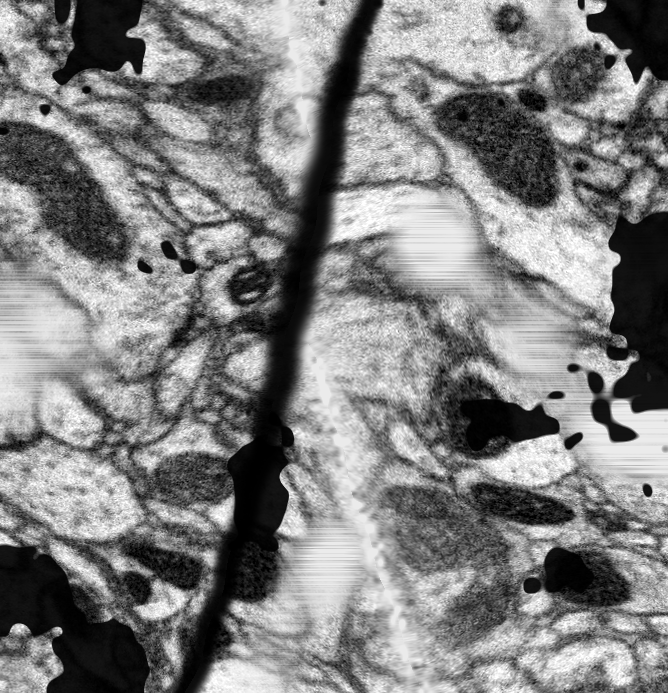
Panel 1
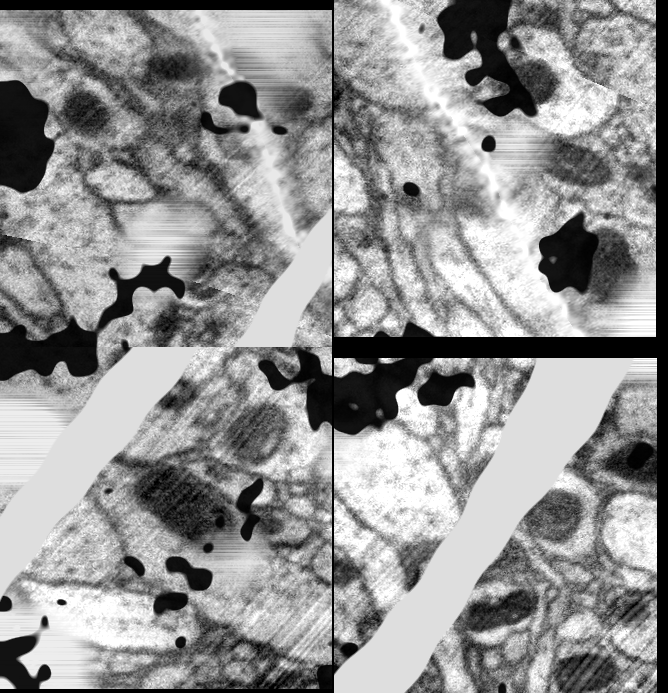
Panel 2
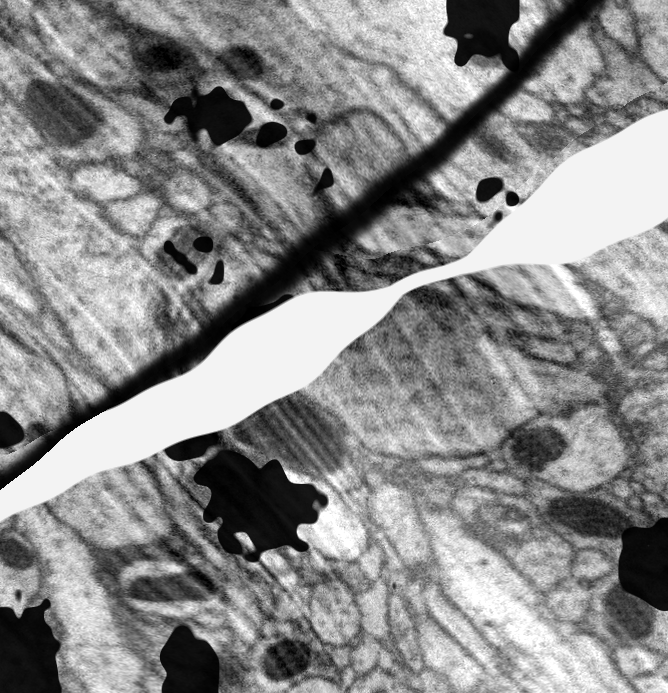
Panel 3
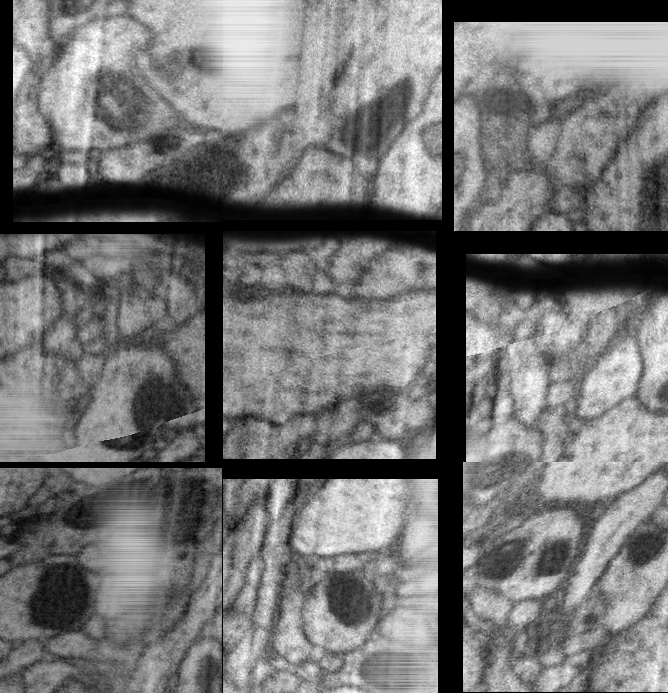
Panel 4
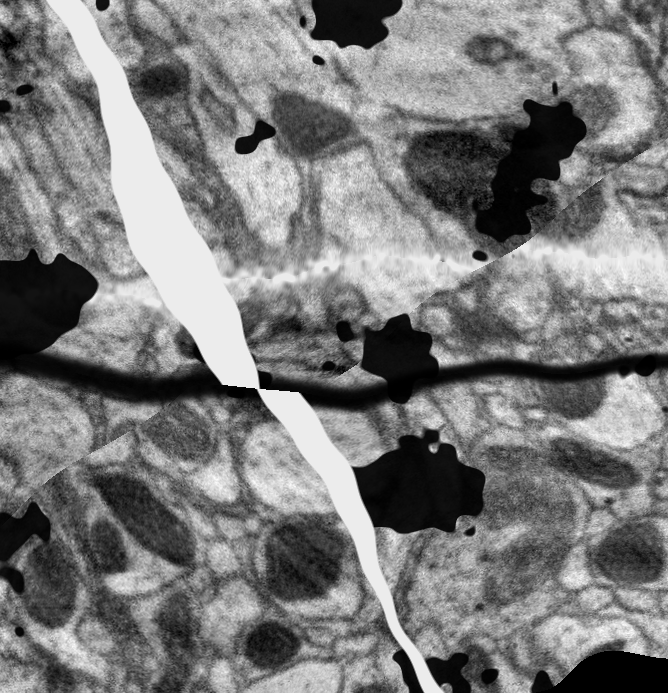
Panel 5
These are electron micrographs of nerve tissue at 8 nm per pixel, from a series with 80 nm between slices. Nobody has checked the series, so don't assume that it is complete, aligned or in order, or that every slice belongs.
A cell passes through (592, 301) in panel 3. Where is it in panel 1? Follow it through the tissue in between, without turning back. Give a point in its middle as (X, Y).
(356, 214)

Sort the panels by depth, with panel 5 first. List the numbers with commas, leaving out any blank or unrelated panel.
5, 1, 4, 2, 3

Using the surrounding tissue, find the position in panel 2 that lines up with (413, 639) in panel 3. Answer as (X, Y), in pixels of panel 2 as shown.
(431, 302)

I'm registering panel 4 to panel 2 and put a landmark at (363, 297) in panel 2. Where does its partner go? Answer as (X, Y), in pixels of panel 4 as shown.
(298, 637)

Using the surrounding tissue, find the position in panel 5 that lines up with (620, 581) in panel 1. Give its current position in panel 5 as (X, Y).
(656, 558)

